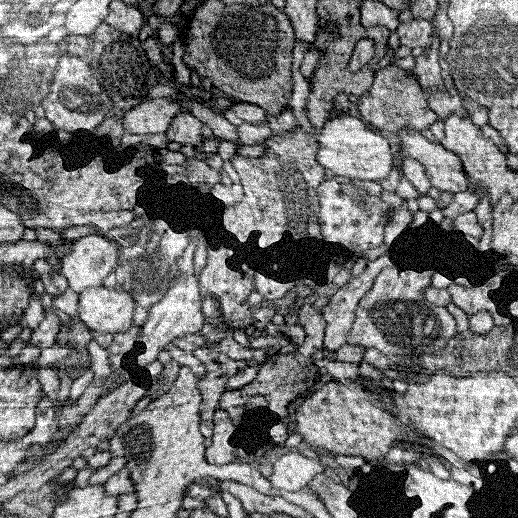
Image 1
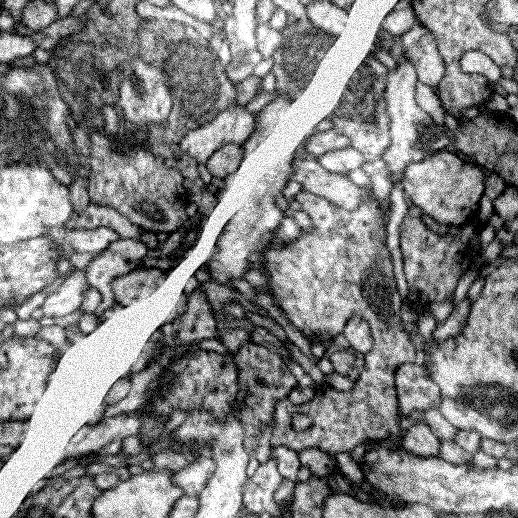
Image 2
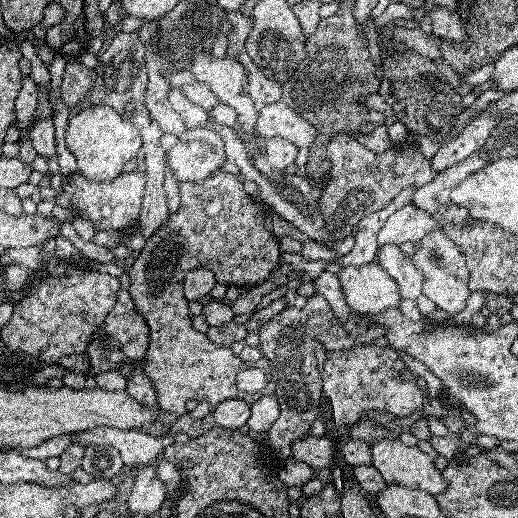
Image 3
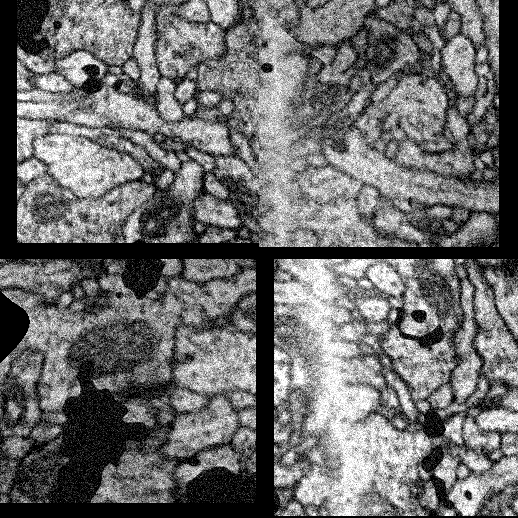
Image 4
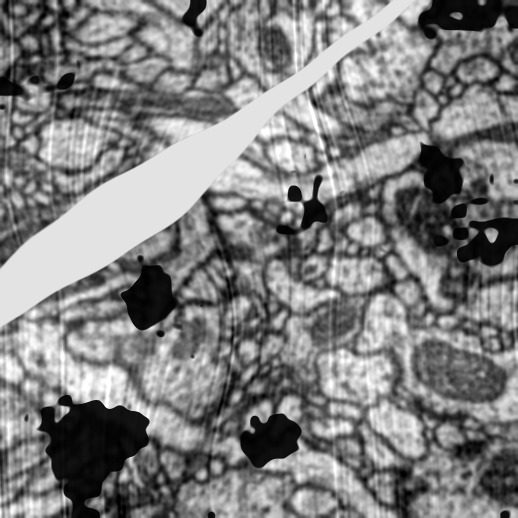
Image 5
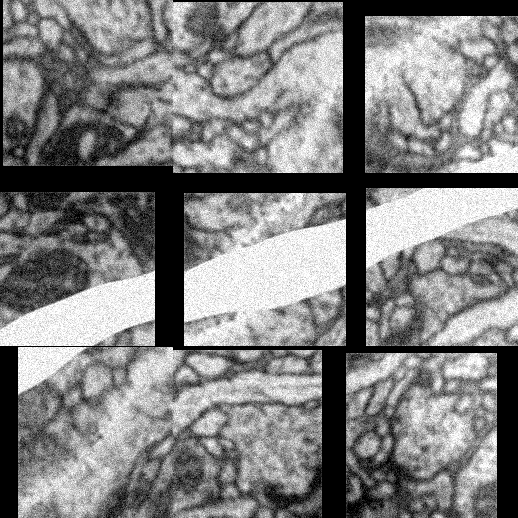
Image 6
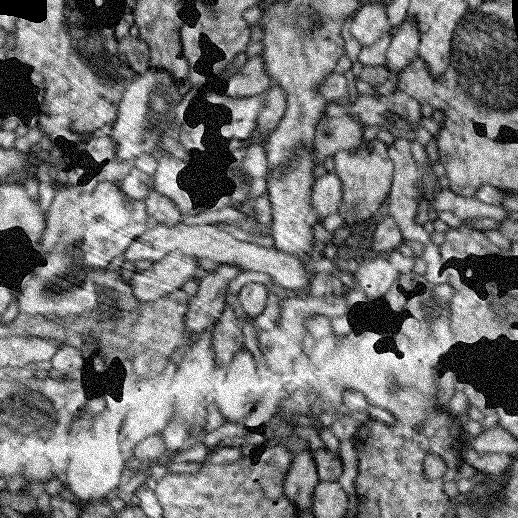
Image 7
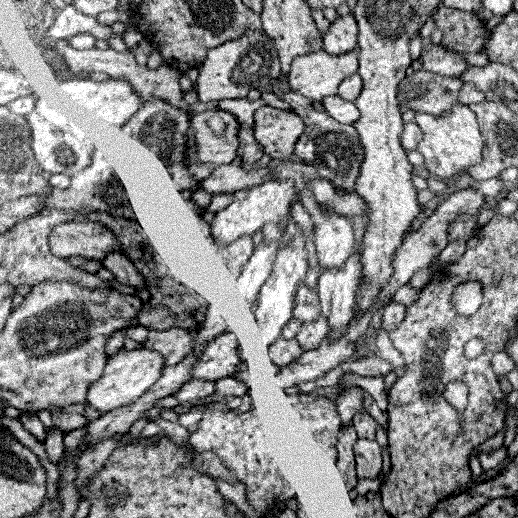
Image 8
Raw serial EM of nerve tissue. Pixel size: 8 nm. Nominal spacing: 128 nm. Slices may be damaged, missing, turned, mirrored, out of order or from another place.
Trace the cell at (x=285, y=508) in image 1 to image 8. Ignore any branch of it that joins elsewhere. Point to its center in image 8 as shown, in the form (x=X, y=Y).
(x=65, y=422)

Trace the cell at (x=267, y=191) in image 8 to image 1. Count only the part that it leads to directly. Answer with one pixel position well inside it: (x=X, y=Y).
(x=107, y=311)

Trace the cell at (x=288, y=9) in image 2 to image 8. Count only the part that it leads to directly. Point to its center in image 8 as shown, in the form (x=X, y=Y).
(x=349, y=90)

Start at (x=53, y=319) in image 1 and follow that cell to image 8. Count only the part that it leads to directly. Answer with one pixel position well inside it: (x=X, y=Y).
(x=214, y=133)

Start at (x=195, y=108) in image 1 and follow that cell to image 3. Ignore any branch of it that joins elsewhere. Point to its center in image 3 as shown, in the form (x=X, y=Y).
(x=199, y=152)

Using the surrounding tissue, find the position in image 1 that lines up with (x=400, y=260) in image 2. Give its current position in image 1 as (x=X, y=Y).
(x=322, y=217)

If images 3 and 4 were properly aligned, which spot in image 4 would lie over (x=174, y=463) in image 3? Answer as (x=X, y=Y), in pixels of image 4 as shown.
(x=418, y=452)

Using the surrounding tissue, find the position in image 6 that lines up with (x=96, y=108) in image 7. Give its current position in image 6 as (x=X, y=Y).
(x=121, y=34)

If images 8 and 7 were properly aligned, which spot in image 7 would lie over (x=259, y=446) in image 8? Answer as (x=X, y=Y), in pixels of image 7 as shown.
(x=227, y=495)

